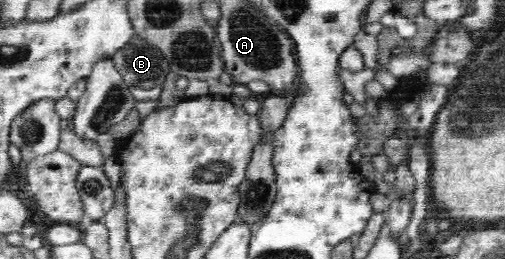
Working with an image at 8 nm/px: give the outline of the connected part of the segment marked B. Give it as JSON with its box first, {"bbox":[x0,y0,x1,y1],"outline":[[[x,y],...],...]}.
{"bbox":[111,35,171,89],"outline":[[[138,35],[118,49],[111,61],[128,86],[135,85],[141,89],[161,85],[171,66],[167,65],[160,49]]]}

